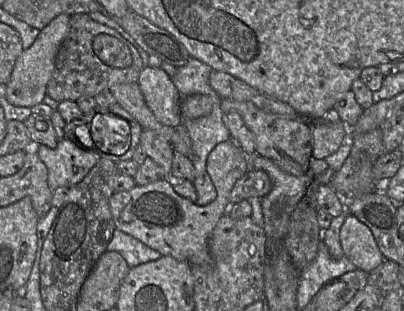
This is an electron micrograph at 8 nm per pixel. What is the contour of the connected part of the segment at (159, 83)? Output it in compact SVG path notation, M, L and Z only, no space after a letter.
M145 67L137 84L145 103L158 122L169 127L182 125L180 95L169 75L159 68Z

